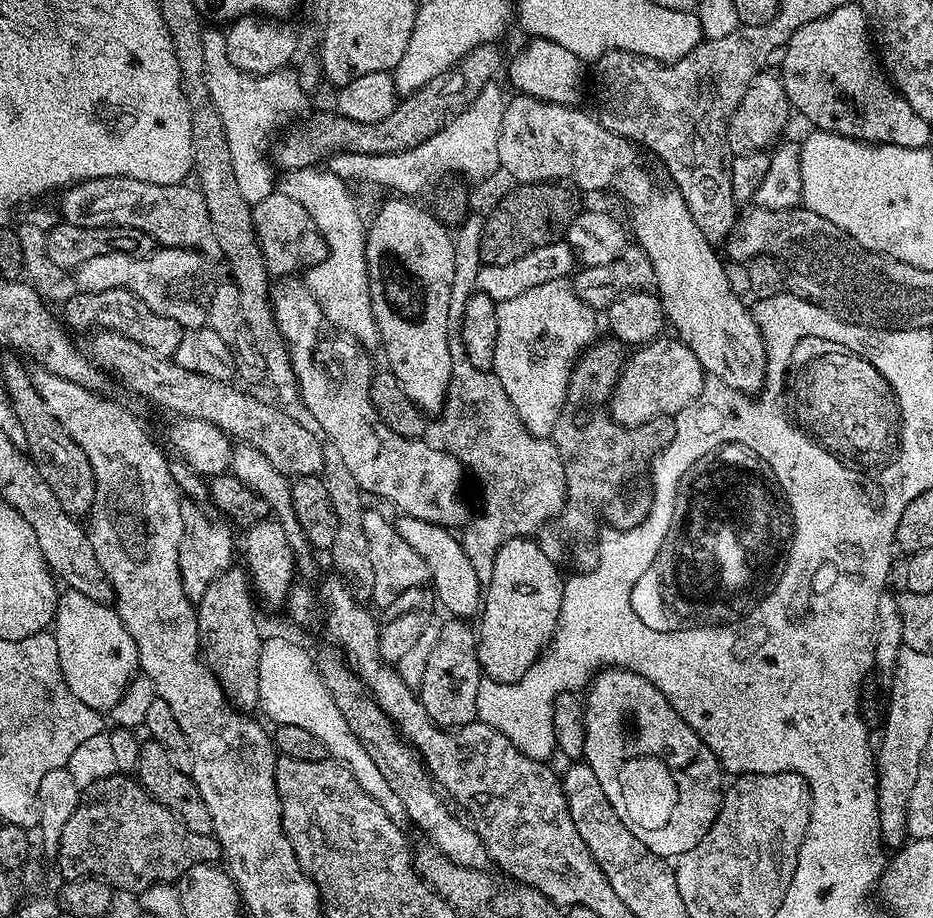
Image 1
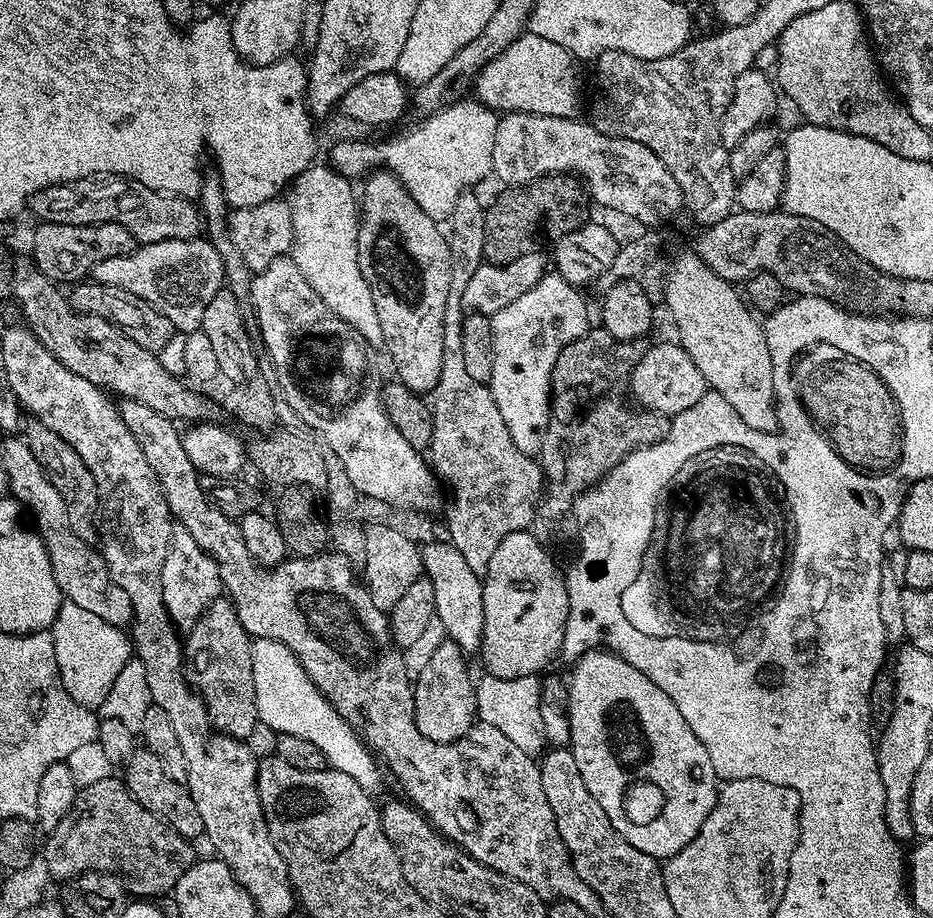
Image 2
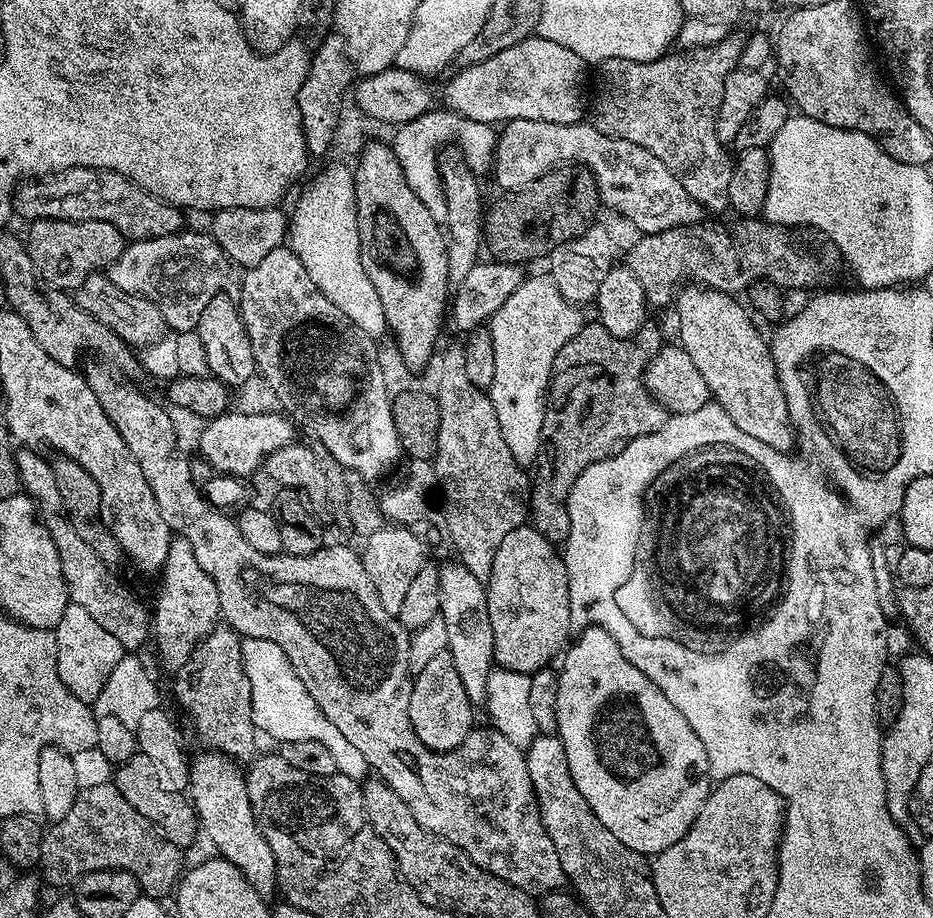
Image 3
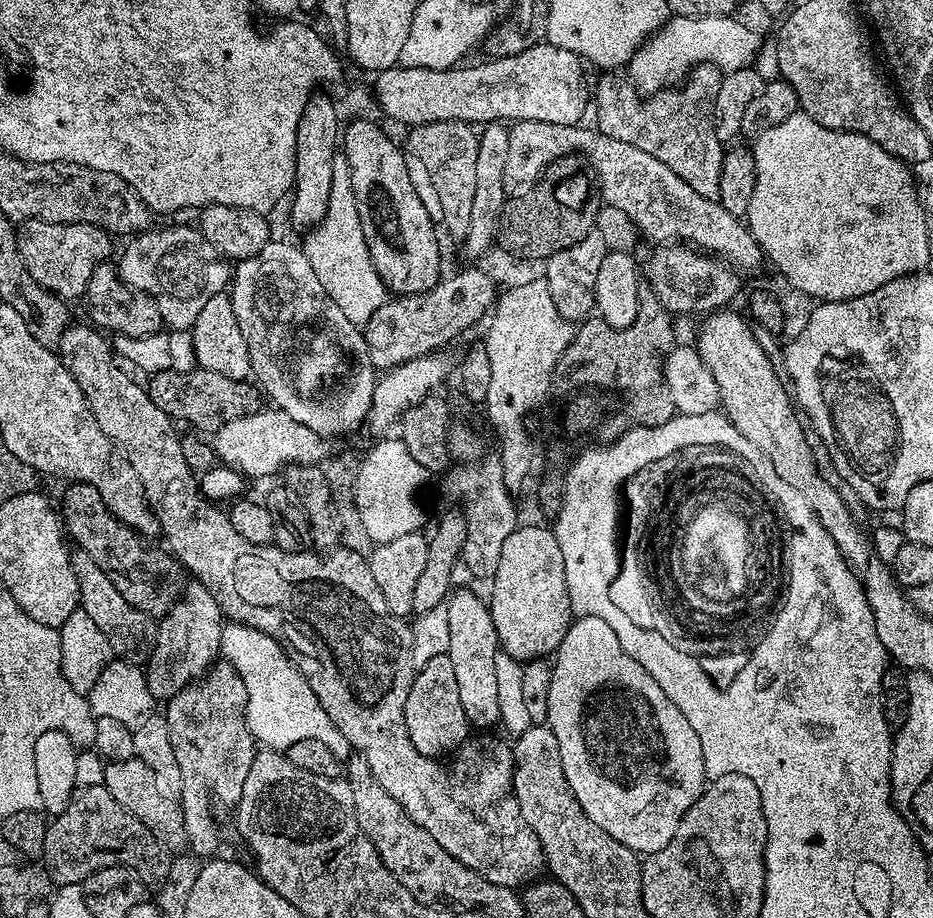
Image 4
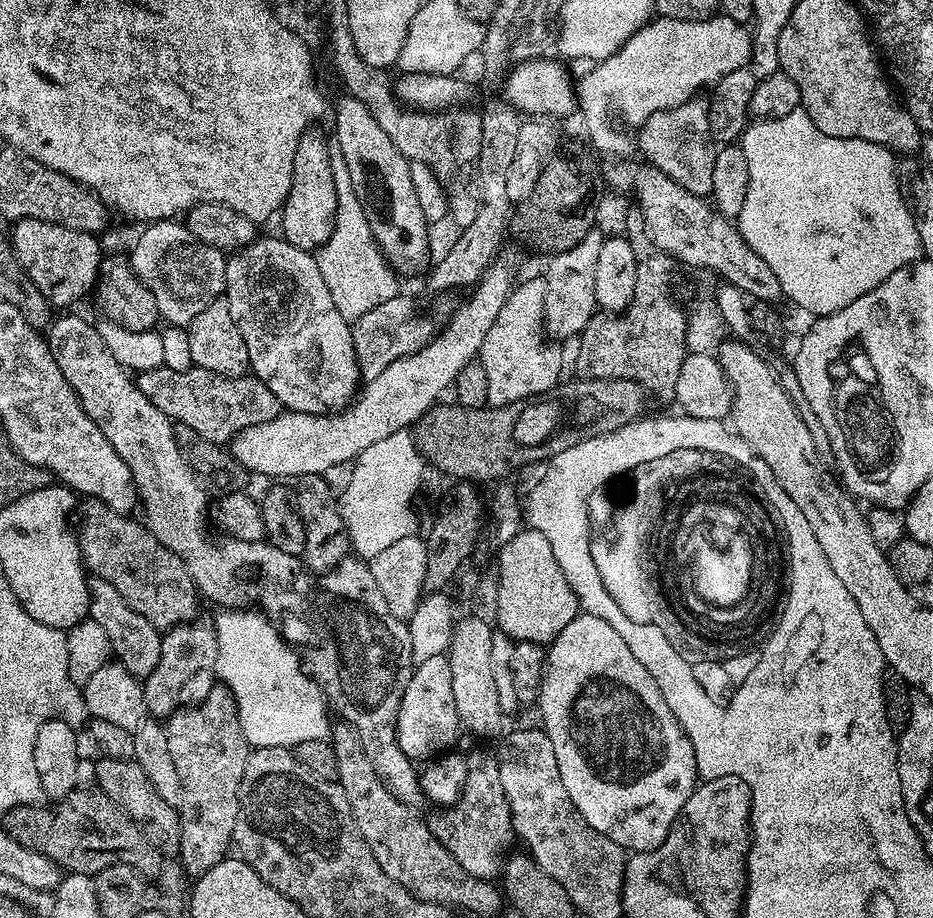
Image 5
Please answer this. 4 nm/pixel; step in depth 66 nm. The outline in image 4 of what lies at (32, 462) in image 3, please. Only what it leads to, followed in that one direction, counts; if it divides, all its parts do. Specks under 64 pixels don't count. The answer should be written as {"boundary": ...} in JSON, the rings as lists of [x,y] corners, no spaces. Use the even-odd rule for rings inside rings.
{"boundary":[[[79,550],[72,552],[72,573],[76,575],[78,582],[80,608],[86,614],[90,614],[98,630],[106,634],[112,647],[113,657],[127,660],[128,663],[137,666],[143,665],[148,655],[152,653],[156,641],[157,621],[142,610],[130,606],[130,602],[126,602],[126,598],[122,598],[121,592],[114,587],[114,582],[106,578],[106,573],[98,567],[98,562],[90,558],[90,554]]]}

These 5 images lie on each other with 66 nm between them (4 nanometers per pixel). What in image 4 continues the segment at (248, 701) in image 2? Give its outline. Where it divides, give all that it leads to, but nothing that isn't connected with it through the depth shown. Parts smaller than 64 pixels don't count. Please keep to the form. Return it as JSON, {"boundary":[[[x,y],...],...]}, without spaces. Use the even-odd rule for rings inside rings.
{"boundary":[[[216,662],[191,686],[183,688],[178,694],[174,694],[163,705],[162,715],[166,726],[170,730],[170,746],[174,746],[174,759],[178,761],[178,770],[182,770],[182,794],[178,801],[180,809],[184,811],[184,821],[186,822],[186,838],[188,839],[188,848],[196,851],[198,855],[204,856],[200,858],[208,858],[213,855],[212,852],[220,844],[220,828],[216,825],[216,820],[212,817],[212,803],[217,800],[220,804],[229,804],[235,806],[240,803],[242,798],[242,782],[246,782],[246,774],[250,774],[250,766],[254,762],[258,751],[258,741],[252,736],[252,731],[248,725],[246,718],[246,684],[242,682],[242,678],[238,674],[238,670],[234,670],[234,666],[227,662]]]}

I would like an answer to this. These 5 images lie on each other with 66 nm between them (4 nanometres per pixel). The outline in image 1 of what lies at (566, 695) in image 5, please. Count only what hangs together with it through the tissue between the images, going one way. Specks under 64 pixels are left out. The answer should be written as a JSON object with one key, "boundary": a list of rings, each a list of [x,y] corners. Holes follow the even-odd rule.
{"boundary":[[[605,668],[597,672],[586,689],[583,702],[584,754],[582,760],[583,763],[590,766],[590,770],[594,770],[594,778],[598,778],[598,786],[602,786],[602,794],[606,794],[614,814],[618,814],[618,818],[630,829],[634,838],[638,838],[638,842],[642,842],[642,846],[654,850],[654,854],[665,858],[675,858],[686,854],[686,850],[694,850],[694,846],[698,846],[698,842],[702,842],[706,830],[714,822],[716,811],[720,809],[722,769],[719,762],[716,761],[716,755],[707,748],[702,737],[676,713],[674,706],[670,706],[670,702],[662,694],[662,690],[658,690],[658,686],[649,682],[642,674],[634,674],[631,668]]]}

